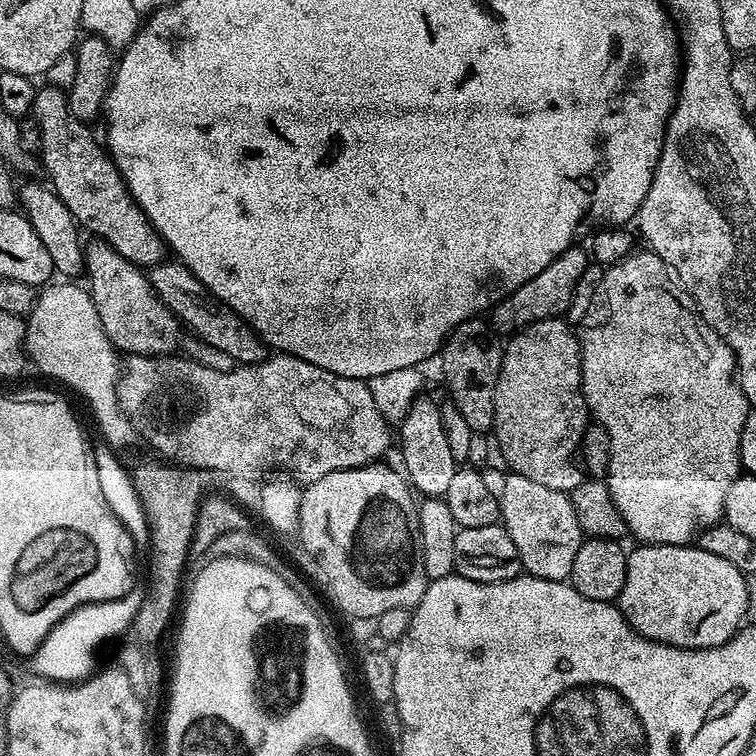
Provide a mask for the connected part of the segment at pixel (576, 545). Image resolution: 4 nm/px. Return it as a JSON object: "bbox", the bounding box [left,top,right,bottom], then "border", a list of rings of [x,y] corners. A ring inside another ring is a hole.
{"bbox":[500,471,586,581],"border":[[[509,471],[506,491],[500,499],[500,520],[514,546],[518,546],[520,566],[527,575],[562,581],[571,577],[574,557],[586,537],[578,526],[578,514],[574,514],[569,493],[550,490],[550,486],[541,486],[531,478]]]}

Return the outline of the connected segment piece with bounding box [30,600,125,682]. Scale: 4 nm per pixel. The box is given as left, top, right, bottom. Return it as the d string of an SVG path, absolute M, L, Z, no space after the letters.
M104 600L101 604L83 604L81 608L75 608L62 622L46 634L44 641L38 646L38 650L32 653L30 663L32 668L37 672L37 677L44 678L50 682L80 682L93 671L92 663L96 660L96 651L103 646L107 640L120 638L125 632L116 624L116 600Z

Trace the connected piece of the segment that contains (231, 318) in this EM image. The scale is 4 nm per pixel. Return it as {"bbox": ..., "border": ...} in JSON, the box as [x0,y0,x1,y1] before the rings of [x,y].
{"bbox":[146,258,266,365],"border":[[[165,258],[159,264],[153,264],[147,269],[146,275],[148,281],[152,283],[152,289],[158,294],[158,298],[162,298],[162,302],[167,308],[176,315],[177,320],[185,329],[188,328],[192,332],[196,332],[196,336],[204,344],[209,344],[216,352],[221,352],[224,356],[229,356],[232,362],[237,365],[241,364],[259,364],[266,356],[266,345],[261,339],[259,333],[251,328],[248,323],[238,314],[234,314],[234,310],[230,310],[226,305],[221,304],[213,293],[208,292],[202,282],[198,282],[198,278],[194,278],[192,270],[184,265],[183,262],[175,258]]]}

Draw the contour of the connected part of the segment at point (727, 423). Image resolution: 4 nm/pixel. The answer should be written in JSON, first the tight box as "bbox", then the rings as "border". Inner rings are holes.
{"bbox":[579,250,749,545],"border":[[[633,250],[628,255],[623,256],[621,260],[617,260],[614,264],[609,264],[604,270],[604,283],[602,285],[602,296],[608,299],[608,317],[601,324],[596,324],[593,328],[588,328],[579,337],[580,341],[580,387],[584,389],[584,402],[588,405],[588,411],[591,419],[595,423],[601,424],[606,430],[606,434],[610,434],[610,466],[608,467],[608,475],[606,483],[610,490],[610,498],[614,500],[614,506],[618,506],[618,514],[622,514],[622,518],[626,522],[629,533],[634,537],[637,536],[637,541],[640,544],[686,544],[691,545],[693,541],[699,537],[700,533],[706,528],[711,528],[713,524],[721,523],[724,515],[724,503],[726,502],[726,490],[730,490],[730,486],[735,482],[737,476],[741,475],[742,469],[740,466],[740,455],[738,454],[738,442],[742,439],[742,426],[746,426],[746,418],[749,414],[748,399],[744,396],[744,391],[740,388],[738,369],[736,366],[736,356],[730,350],[728,343],[716,333],[710,325],[700,317],[700,313],[696,307],[696,303],[692,301],[692,296],[686,291],[684,285],[680,283],[672,274],[666,262],[662,262],[662,258],[658,258],[650,250]]]}

